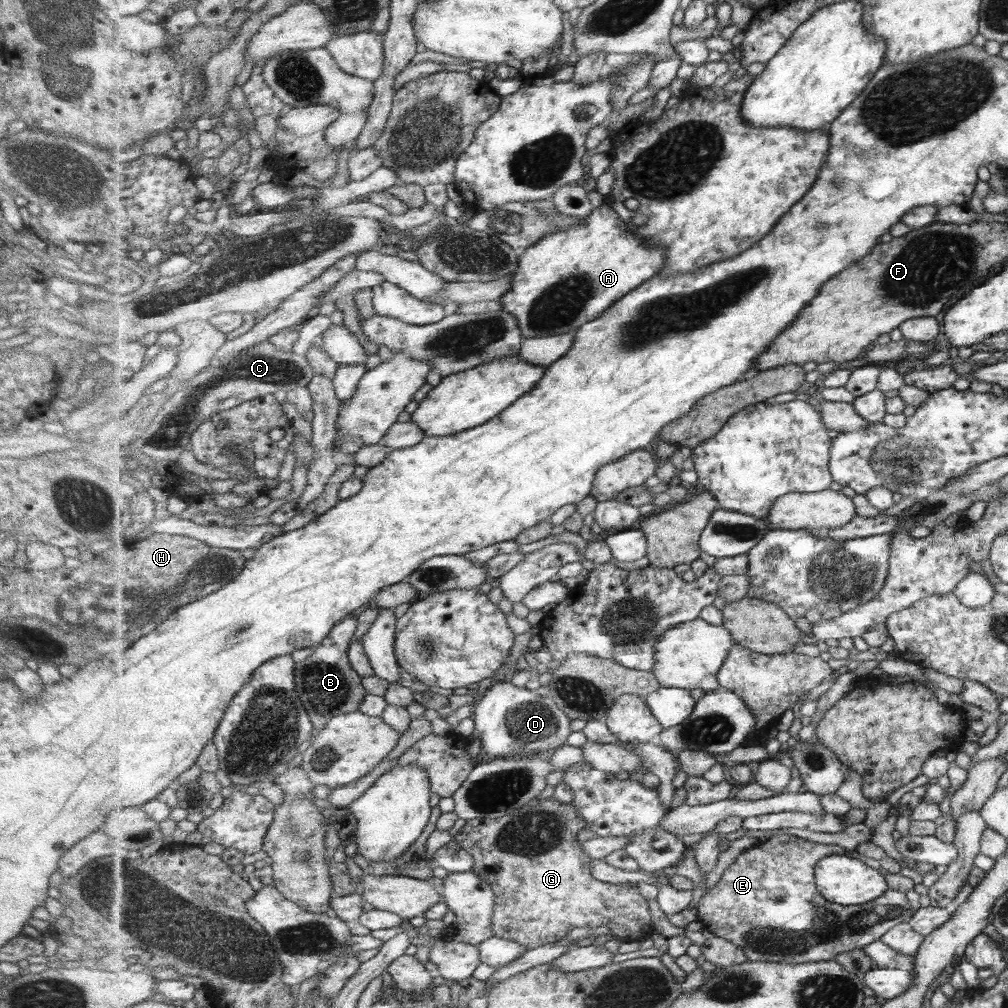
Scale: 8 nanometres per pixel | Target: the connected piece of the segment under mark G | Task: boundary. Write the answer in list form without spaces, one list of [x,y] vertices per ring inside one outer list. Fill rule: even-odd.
[[[534,798],[529,804],[516,808],[513,812],[507,814],[507,816],[501,818],[489,818],[481,817],[474,818],[473,820],[466,821],[465,826],[454,836],[454,840],[470,855],[474,855],[476,858],[476,866],[473,871],[476,871],[481,878],[486,879],[494,887],[496,894],[498,895],[495,912],[494,912],[494,931],[495,937],[506,938],[510,941],[519,942],[523,946],[529,949],[536,949],[539,946],[545,946],[557,941],[563,941],[569,937],[569,934],[573,930],[579,927],[598,927],[608,926],[612,930],[610,938],[618,939],[619,941],[642,941],[647,938],[652,938],[654,932],[651,931],[651,912],[649,912],[649,902],[647,898],[641,894],[641,890],[635,883],[623,883],[623,884],[610,884],[607,882],[601,882],[598,878],[594,877],[591,872],[592,859],[589,855],[586,855],[581,849],[581,842],[579,842],[579,832],[586,828],[587,821],[579,814],[578,808],[573,803],[558,802],[554,799],[539,799]]]

